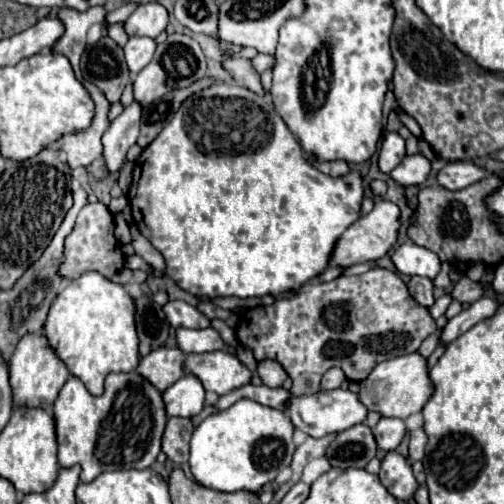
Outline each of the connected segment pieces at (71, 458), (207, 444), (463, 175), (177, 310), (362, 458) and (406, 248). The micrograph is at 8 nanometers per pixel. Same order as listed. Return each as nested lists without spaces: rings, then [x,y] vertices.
[[[137,372],[109,374],[103,396],[91,396],[83,382],[71,376],[55,400],[53,416],[59,466],[81,466],[81,482],[91,482],[101,472],[149,468],[161,452],[161,434],[167,424],[161,392]]]
[[[239,400],[231,408],[205,418],[193,432],[189,466],[195,480],[217,492],[257,492],[291,464],[293,424],[287,414],[253,400]]]
[[[449,162],[435,178],[437,186],[449,188],[449,190],[461,190],[475,182],[479,182],[485,176],[485,172],[475,166],[473,162]]]
[[[169,300],[169,304],[163,306],[167,320],[173,328],[185,326],[185,328],[207,328],[209,318],[205,318],[195,306],[183,302],[183,300]]]
[[[355,424],[335,436],[327,448],[327,458],[337,468],[365,468],[375,452],[377,444],[371,430],[365,424]]]
[[[407,242],[407,244],[401,244],[393,256],[391,256],[395,268],[401,272],[401,274],[407,274],[407,276],[427,276],[427,278],[435,278],[441,270],[441,264],[439,264],[439,258],[435,252],[429,252],[427,248],[421,248],[413,242]]]

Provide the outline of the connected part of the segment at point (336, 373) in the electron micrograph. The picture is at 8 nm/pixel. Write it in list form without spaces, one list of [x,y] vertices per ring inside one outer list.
[[[331,368],[325,372],[323,380],[321,380],[321,388],[327,388],[327,390],[333,390],[333,388],[339,388],[341,382],[345,380],[345,374],[341,368]]]

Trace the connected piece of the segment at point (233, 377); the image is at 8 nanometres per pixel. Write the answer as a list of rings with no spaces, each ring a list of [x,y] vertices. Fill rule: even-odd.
[[[225,350],[205,352],[205,354],[187,354],[185,372],[197,376],[207,392],[215,392],[219,396],[249,384],[251,372]]]

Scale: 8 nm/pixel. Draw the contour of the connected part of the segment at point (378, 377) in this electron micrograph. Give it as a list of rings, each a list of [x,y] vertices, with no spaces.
[[[417,352],[377,364],[373,372],[359,382],[359,400],[369,412],[379,412],[381,416],[393,416],[401,420],[405,420],[413,412],[421,412],[431,392],[433,384],[427,374],[427,360]]]

